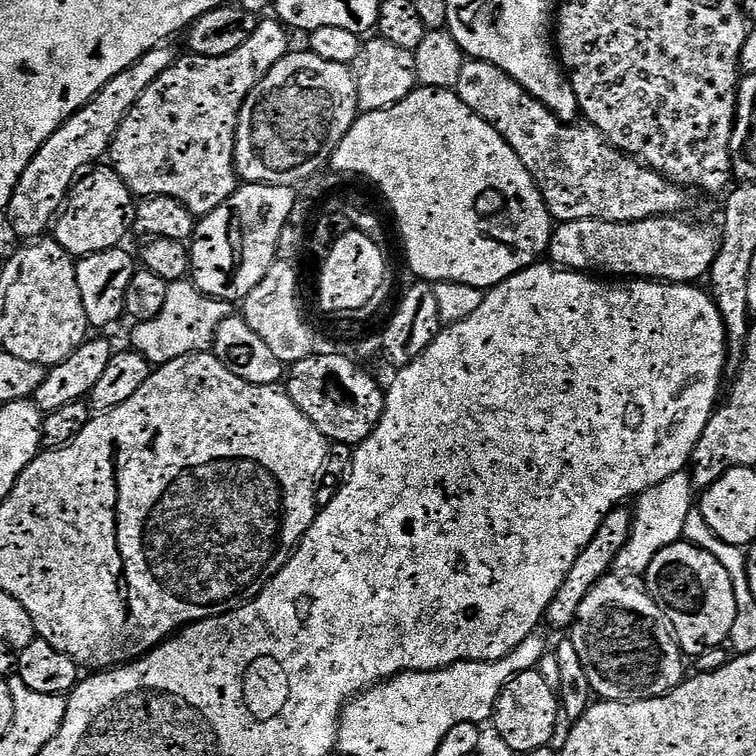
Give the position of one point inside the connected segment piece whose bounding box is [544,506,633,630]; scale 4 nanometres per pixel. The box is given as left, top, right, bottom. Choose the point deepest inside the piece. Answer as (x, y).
(598, 558)

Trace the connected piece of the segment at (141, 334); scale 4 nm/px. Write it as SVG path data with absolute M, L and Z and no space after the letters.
M171 281L166 303L158 318L139 321L132 332L131 347L154 366L168 364L178 357L209 351L215 345L216 330L234 308L229 301L213 300L195 288L191 281Z

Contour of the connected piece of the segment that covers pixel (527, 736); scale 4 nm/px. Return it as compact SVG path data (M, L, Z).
M540 670L523 672L513 678L500 691L494 713L494 725L500 740L512 752L531 754L539 748L549 747L556 736L556 727L562 721L562 709L557 689Z

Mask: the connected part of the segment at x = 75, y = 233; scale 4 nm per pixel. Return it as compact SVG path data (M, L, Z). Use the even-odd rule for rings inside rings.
M100 167L85 171L73 183L72 190L68 193L68 202L54 224L56 243L73 258L83 258L102 250L121 247L128 231L131 233L134 228L137 201L133 192L126 186L126 182L122 182L115 168Z

